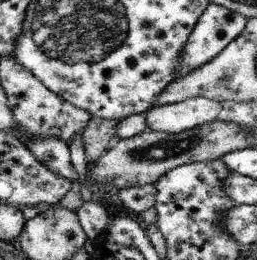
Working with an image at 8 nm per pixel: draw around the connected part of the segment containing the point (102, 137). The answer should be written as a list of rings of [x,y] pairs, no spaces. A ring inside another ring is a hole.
[[[91,118],[83,131],[85,159],[95,162],[116,140],[116,125],[123,119]]]

